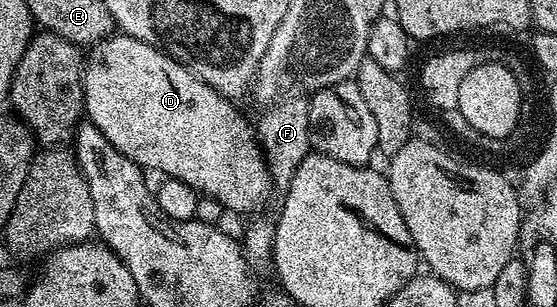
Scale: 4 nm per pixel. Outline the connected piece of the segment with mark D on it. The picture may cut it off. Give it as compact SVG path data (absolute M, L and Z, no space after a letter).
M109 36L91 46L89 53L92 54L87 54L84 62L84 113L87 120L92 121L94 127L98 127L98 131L102 131L102 135L106 135L106 139L110 139L110 143L114 147L118 147L118 151L122 151L122 155L126 155L131 161L135 161L145 171L157 169L158 172L164 173L160 175L167 175L169 178L186 183L190 188L196 190L197 194L218 199L218 203L222 203L225 210L231 212L233 209L236 213L252 213L271 193L274 193L272 176L268 170L268 163L264 159L264 151L260 147L257 130L254 128L253 122L251 125L236 110L237 102L235 100L223 97L218 91L214 91L214 87L210 87L191 69L180 65L172 57L169 57L164 50L156 49L152 45L142 43L133 37Z

